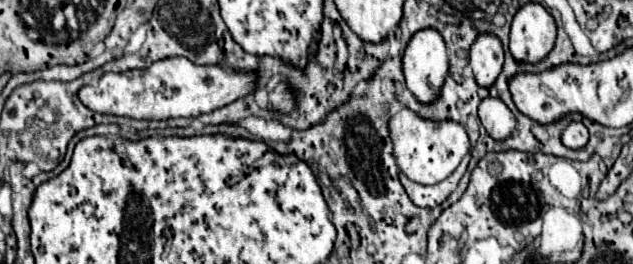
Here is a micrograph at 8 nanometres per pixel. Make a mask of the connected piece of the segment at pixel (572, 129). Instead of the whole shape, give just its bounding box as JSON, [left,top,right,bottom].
[561,121,589,149]

